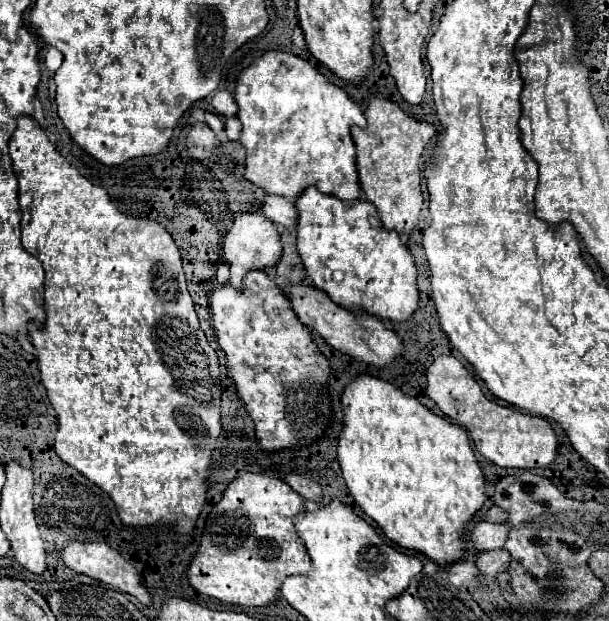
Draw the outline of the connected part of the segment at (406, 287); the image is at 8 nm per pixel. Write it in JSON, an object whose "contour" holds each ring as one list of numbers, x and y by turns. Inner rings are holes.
{"contour":[[307,187,295,199,295,209,299,215,297,251,315,287,323,289,337,305,345,305,347,309,365,309,367,313,389,321,405,321,411,317,411,313,419,307,419,291,415,285,417,269,397,231,389,231,383,227,373,203,357,199,353,205,347,205,339,197,323,195,317,187]]}

